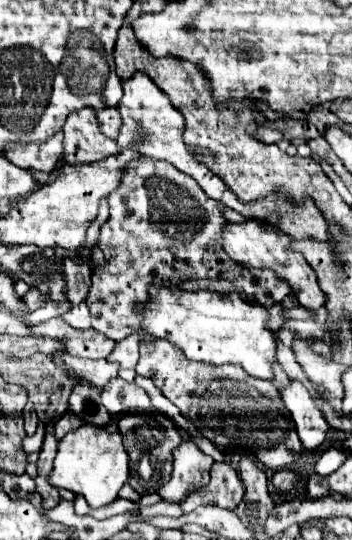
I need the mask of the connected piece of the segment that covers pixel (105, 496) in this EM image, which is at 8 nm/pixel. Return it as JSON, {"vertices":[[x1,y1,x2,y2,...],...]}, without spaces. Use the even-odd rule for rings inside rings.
{"vertices":[[84,423,76,431,70,431,58,443,58,455,54,459,54,469,48,481,54,487,84,495,90,507,108,505,118,497,120,487,128,481,128,453,122,445,122,435,108,433,104,427,90,423]]}

